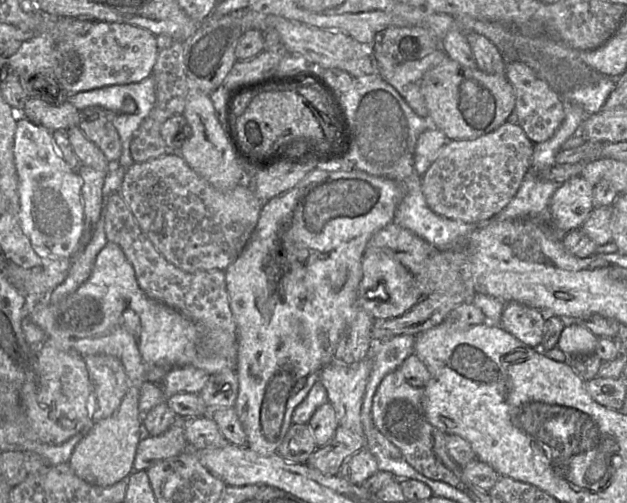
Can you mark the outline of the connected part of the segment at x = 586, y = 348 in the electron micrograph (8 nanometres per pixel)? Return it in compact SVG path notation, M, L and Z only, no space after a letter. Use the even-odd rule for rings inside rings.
M568 322L561 332L557 347L569 358L595 353L598 338L586 327Z

